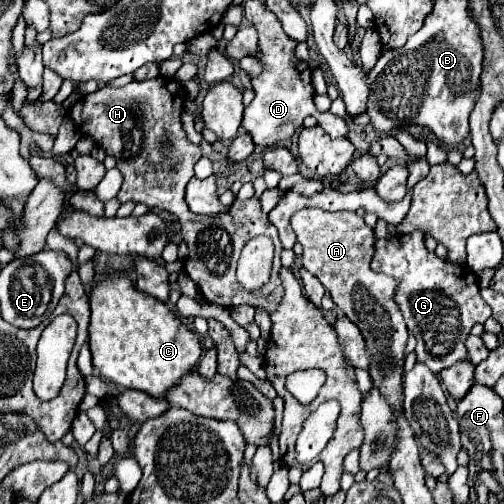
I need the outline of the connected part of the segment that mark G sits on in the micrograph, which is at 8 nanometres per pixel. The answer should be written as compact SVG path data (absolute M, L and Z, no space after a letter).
M421 232L375 240L371 270L397 278L397 306L401 306L409 332L417 338L417 362L425 364L433 374L439 374L443 368L467 358L465 338L471 326L477 322L483 324L491 316L489 306L479 296L473 270L437 258L425 248Z

